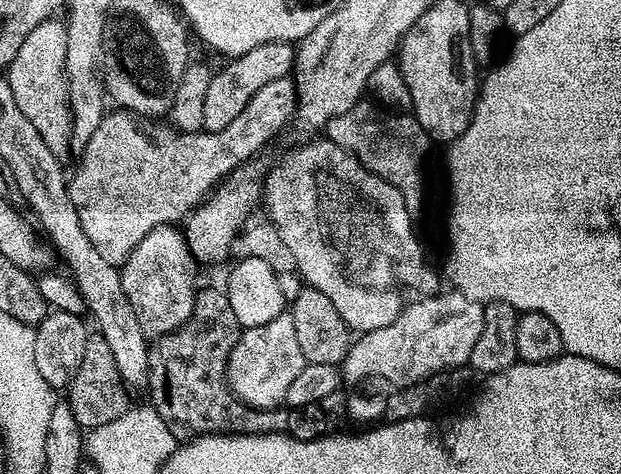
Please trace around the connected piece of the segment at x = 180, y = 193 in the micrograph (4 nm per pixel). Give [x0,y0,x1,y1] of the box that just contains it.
[66,78,296,267]

